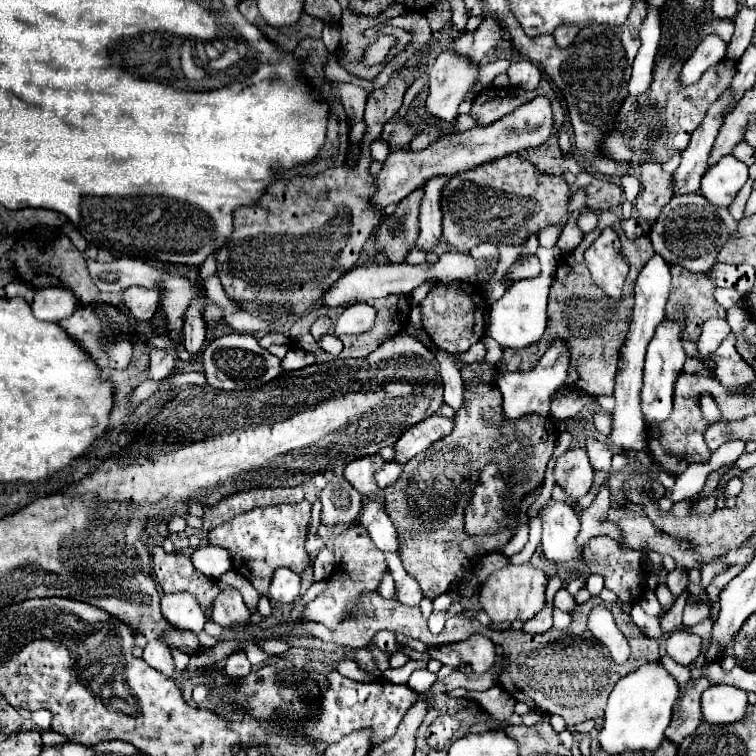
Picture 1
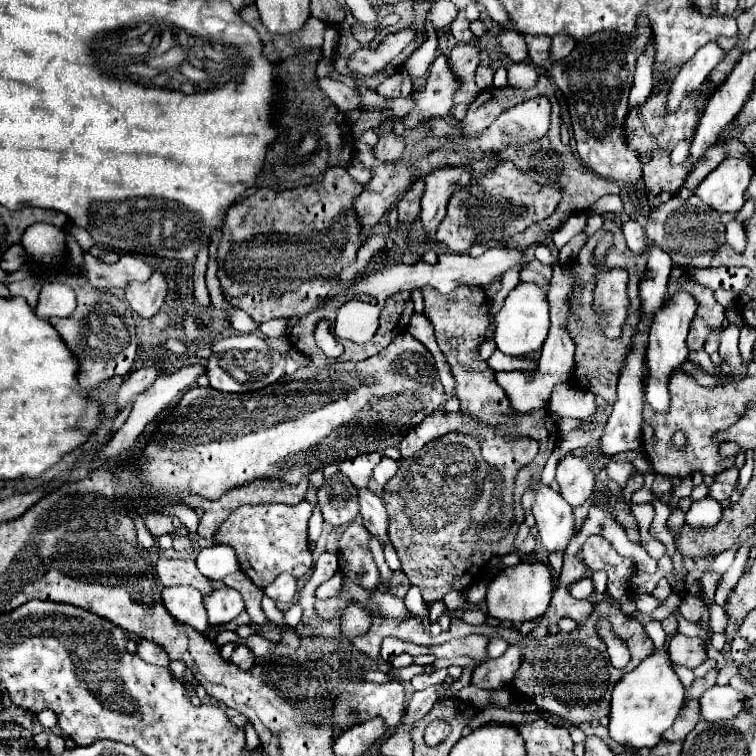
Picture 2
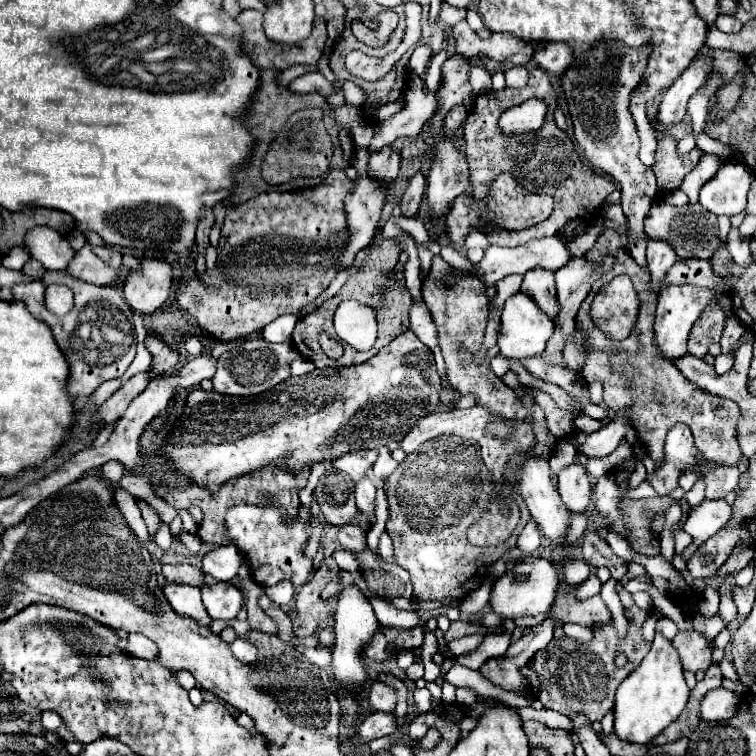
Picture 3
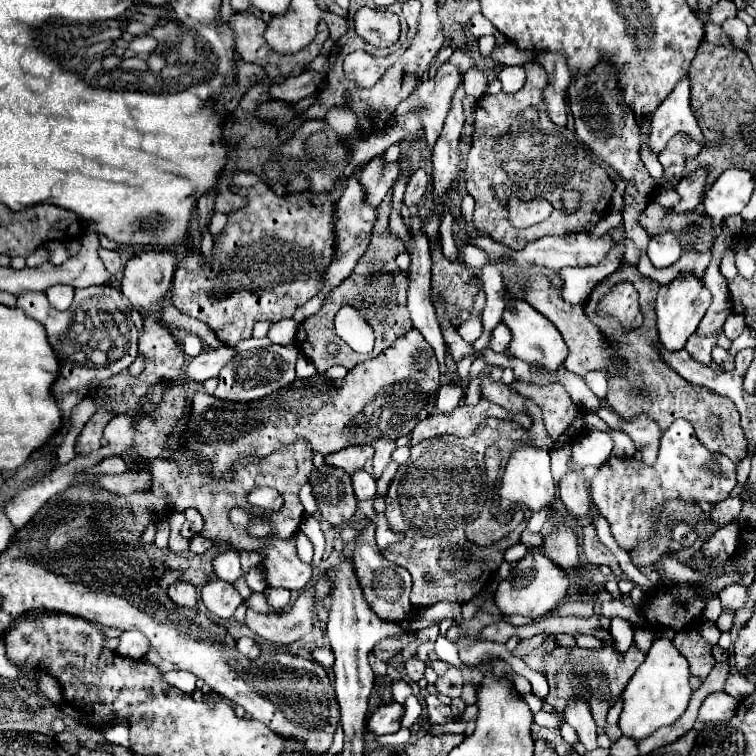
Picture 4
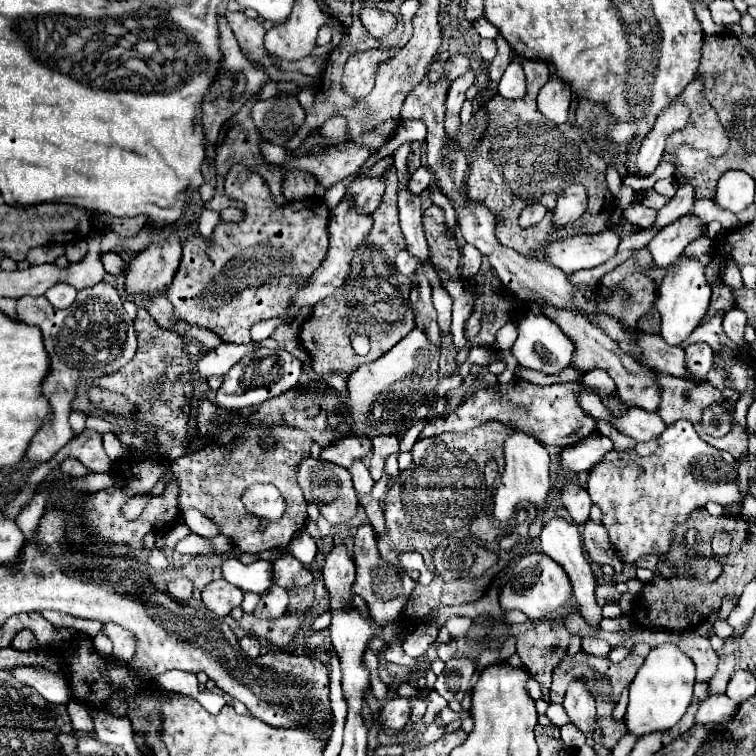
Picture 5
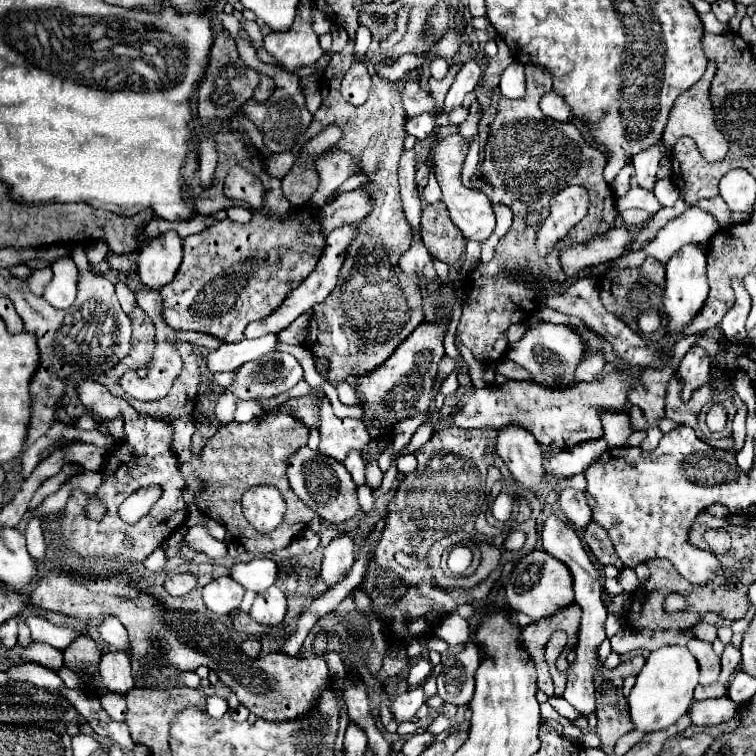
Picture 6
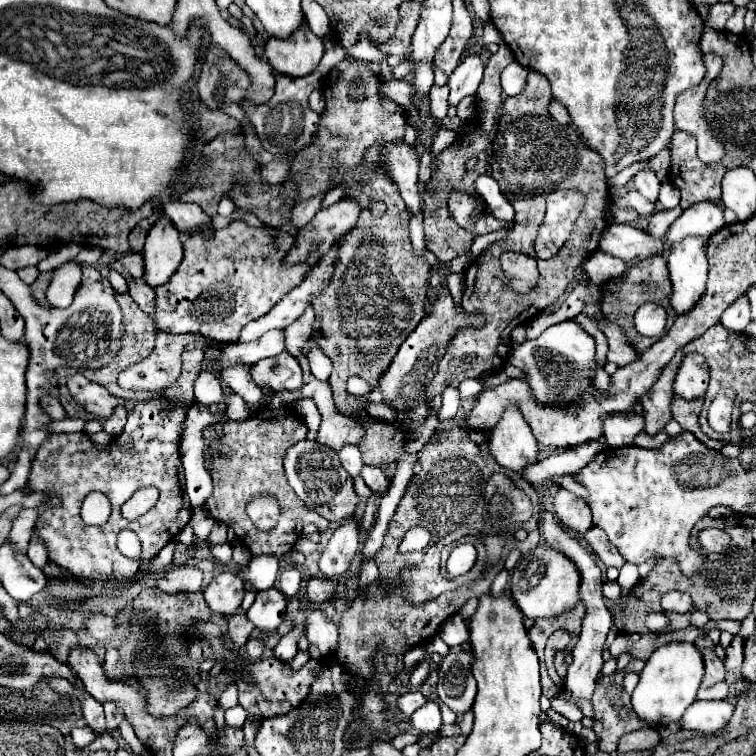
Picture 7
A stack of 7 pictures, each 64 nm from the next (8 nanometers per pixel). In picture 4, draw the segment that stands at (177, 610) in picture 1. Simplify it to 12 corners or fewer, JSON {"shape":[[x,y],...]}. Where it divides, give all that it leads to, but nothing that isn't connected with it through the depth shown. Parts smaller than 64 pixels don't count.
{"shape":[[190,582],[168,586],[166,594],[180,608],[194,610],[198,592]]}

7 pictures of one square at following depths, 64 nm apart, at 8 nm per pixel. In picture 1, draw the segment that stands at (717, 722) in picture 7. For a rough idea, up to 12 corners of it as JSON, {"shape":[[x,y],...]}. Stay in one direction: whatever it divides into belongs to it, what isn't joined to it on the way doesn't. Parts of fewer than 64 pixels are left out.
{"shape":[[734,686],[702,694],[708,724],[744,720],[748,694]]}

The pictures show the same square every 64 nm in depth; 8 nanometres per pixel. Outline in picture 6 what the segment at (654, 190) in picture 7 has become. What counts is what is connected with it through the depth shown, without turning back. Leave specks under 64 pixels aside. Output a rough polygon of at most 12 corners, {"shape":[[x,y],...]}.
{"shape":[[662,140],[632,158],[638,186],[654,190]]}

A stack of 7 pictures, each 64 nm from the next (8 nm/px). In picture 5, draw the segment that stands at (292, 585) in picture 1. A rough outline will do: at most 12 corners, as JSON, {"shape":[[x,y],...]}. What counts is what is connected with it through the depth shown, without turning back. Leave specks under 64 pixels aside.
{"shape":[[276,584],[262,594],[254,614],[280,618],[288,608],[288,592]]}

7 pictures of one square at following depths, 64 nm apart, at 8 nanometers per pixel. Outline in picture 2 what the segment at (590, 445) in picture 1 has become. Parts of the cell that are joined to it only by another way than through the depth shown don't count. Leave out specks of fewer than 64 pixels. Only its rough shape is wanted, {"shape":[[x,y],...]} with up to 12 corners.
{"shape":[[613,461],[605,467],[607,475],[621,489],[634,466],[628,461]]}

